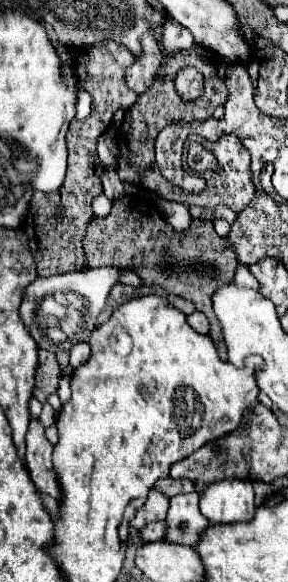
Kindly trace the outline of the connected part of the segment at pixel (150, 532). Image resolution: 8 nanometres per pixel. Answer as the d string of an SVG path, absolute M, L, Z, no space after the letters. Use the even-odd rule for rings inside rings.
M156 522L156 524L148 524L142 528L140 532L140 540L142 542L158 542L164 538L164 522Z

